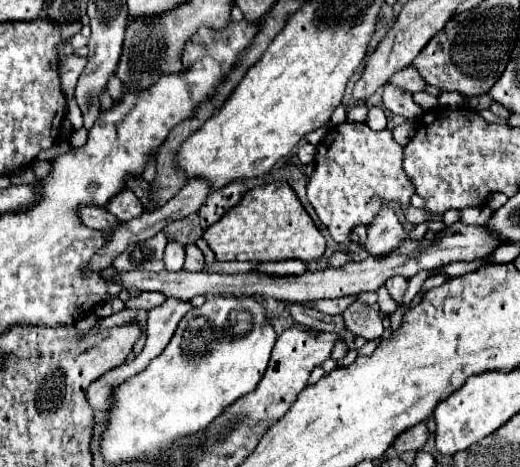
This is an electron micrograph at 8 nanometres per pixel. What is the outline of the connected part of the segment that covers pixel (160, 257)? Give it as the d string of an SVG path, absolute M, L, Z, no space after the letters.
M158 233L156 237L140 241L138 245L130 245L130 249L126 249L122 255L114 259L114 269L116 271L134 271L134 269L162 271L166 243L168 243L166 233Z

